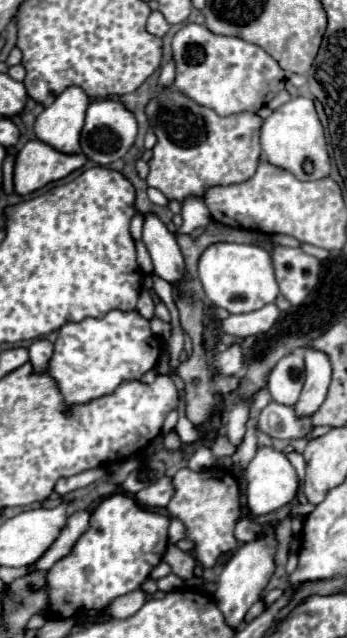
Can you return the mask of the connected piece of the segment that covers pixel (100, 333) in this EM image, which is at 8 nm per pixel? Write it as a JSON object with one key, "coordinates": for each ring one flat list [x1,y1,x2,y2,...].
{"coordinates":[[113,310,103,318,85,318,81,322,65,324,59,330,47,374,57,380,67,404,89,402,111,394,121,382,139,380,155,366,159,348,159,340,149,328,149,320,139,312]]}

